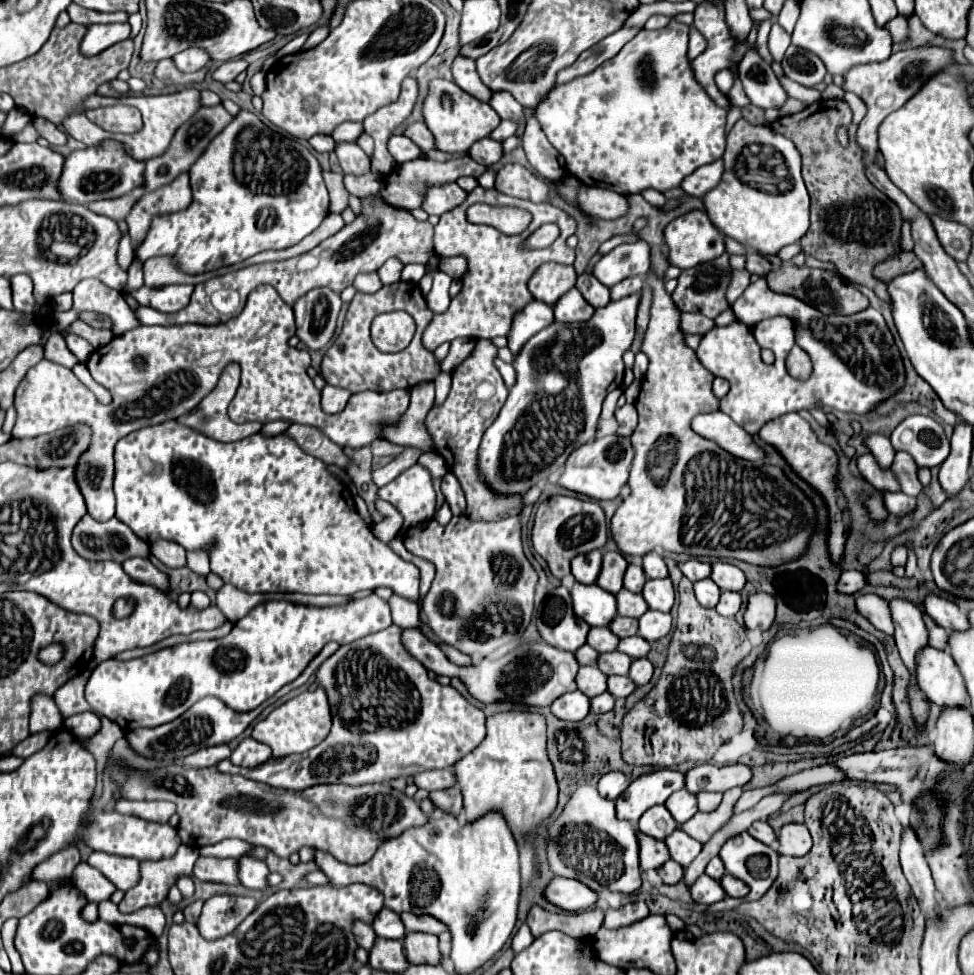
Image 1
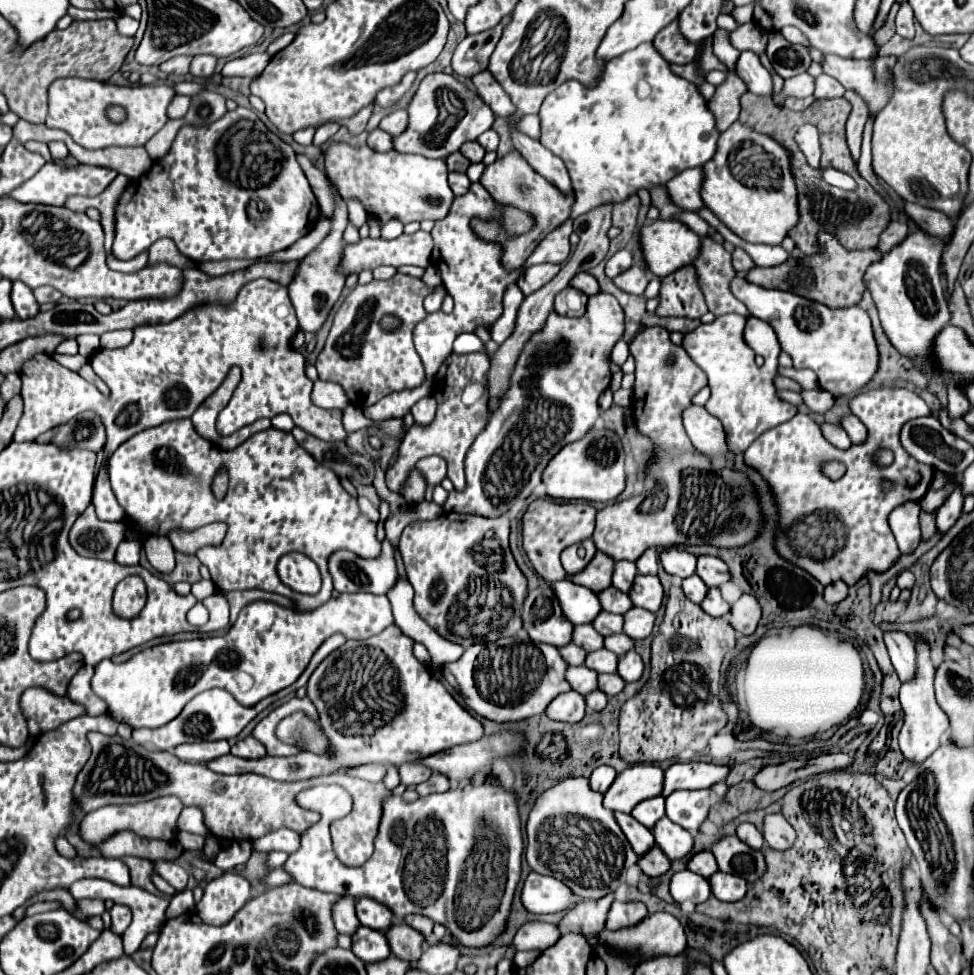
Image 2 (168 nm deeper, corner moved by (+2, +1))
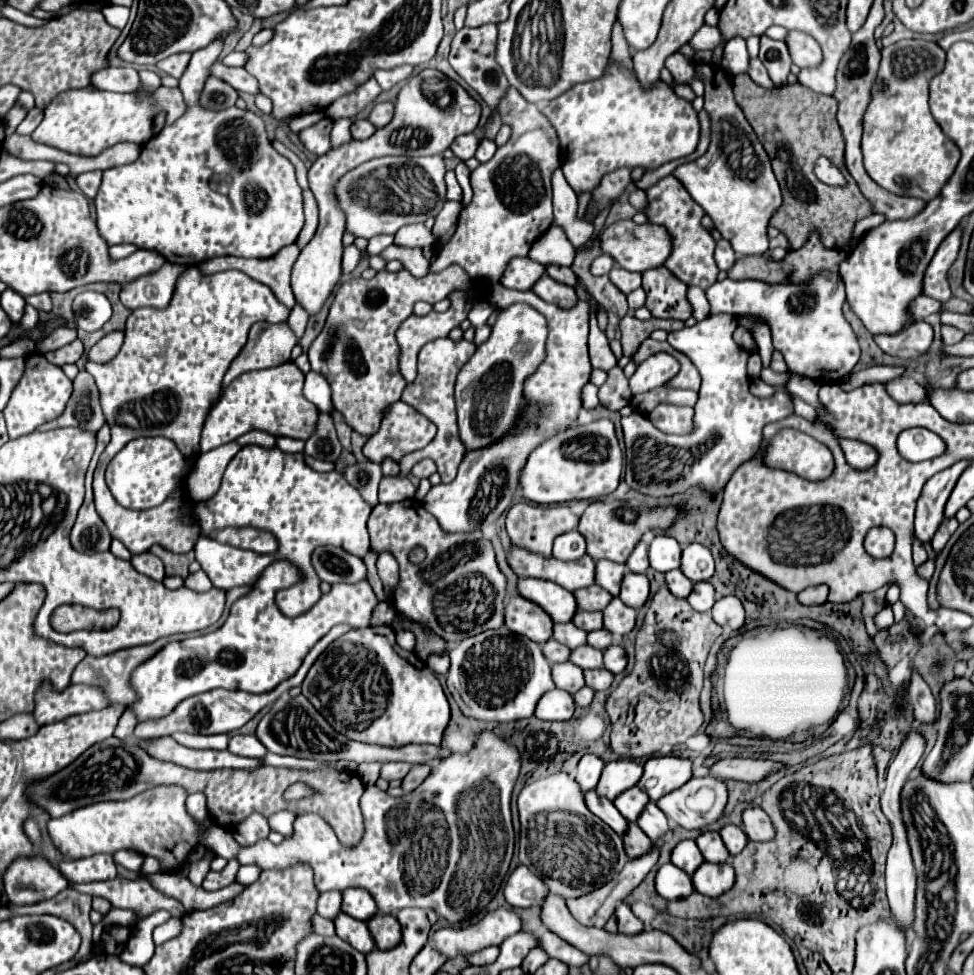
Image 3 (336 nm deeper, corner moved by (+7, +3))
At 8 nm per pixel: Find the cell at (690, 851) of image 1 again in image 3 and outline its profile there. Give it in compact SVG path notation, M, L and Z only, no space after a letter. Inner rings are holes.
M648 803L646 811L638 817L638 827L650 837L652 843L660 843L670 833L670 823L666 815L656 807L656 803Z

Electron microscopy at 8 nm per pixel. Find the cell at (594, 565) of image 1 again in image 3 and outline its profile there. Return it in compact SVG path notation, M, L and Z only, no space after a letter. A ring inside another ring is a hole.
M578 531L560 535L554 541L554 557L560 561L576 561L586 553L586 541Z

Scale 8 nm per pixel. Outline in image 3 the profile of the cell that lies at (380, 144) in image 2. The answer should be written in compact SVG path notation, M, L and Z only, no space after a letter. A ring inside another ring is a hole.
M356 119L350 131L352 131L352 137L354 139L362 141L362 139L368 139L370 135L374 135L376 133L376 127L368 119Z

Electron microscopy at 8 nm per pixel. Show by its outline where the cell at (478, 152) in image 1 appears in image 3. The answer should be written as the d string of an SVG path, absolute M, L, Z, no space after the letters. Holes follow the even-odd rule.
M470 133L470 135L462 135L462 137L458 137L458 139L452 143L450 149L454 151L454 155L456 155L458 159L466 161L466 159L474 157L476 147L478 147L478 137L476 137L476 133Z

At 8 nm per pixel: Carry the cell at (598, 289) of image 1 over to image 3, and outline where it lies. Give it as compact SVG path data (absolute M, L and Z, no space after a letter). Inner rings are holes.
M548 265L546 273L548 273L548 275L550 275L554 281L558 281L558 283L564 283L564 285L572 285L572 287L576 287L576 285L578 285L578 277L576 277L576 273L574 273L570 267Z

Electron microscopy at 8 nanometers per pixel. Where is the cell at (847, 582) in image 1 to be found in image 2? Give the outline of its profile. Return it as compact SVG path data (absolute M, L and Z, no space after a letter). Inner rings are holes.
M835 581L835 583L827 585L825 591L823 591L823 599L825 599L827 603L831 603L831 601L841 603L845 597L847 597L847 585L845 585L843 581Z

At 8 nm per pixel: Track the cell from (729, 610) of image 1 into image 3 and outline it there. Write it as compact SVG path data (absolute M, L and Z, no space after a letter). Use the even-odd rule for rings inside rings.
M694 583L692 593L688 595L688 603L696 611L710 611L716 603L716 591L710 583Z

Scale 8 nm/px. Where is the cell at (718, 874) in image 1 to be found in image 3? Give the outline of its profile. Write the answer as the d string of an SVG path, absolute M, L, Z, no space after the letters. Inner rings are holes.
M682 841L672 851L672 863L688 875L694 875L694 871L704 863L704 857L694 841Z

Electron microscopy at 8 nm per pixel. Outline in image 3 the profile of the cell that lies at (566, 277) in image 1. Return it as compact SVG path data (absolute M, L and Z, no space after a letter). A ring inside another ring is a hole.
M512 259L510 267L502 275L500 283L508 289L516 291L528 291L534 287L534 283L546 273L546 267L532 261L532 259Z

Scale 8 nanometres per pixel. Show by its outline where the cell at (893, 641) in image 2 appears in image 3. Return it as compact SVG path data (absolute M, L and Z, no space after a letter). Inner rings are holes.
M912 669L910 681L908 681L908 701L914 709L914 717L922 723L934 721L934 709L936 709L936 699L932 697L930 687L926 681L920 677L916 669Z

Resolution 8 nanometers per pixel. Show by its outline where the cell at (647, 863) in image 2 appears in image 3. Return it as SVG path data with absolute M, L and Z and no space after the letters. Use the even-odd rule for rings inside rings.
M630 823L630 831L624 835L624 849L626 855L630 859L638 859L642 855L648 855L652 851L650 839L646 839L646 835L642 835L642 829L636 827L636 823Z

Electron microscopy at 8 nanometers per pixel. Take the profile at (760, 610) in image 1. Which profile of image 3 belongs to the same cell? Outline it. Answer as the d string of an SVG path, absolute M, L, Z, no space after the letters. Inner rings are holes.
M722 597L716 601L716 605L712 607L712 617L718 625L728 625L730 629L742 629L744 625L744 607L740 603L738 597Z

